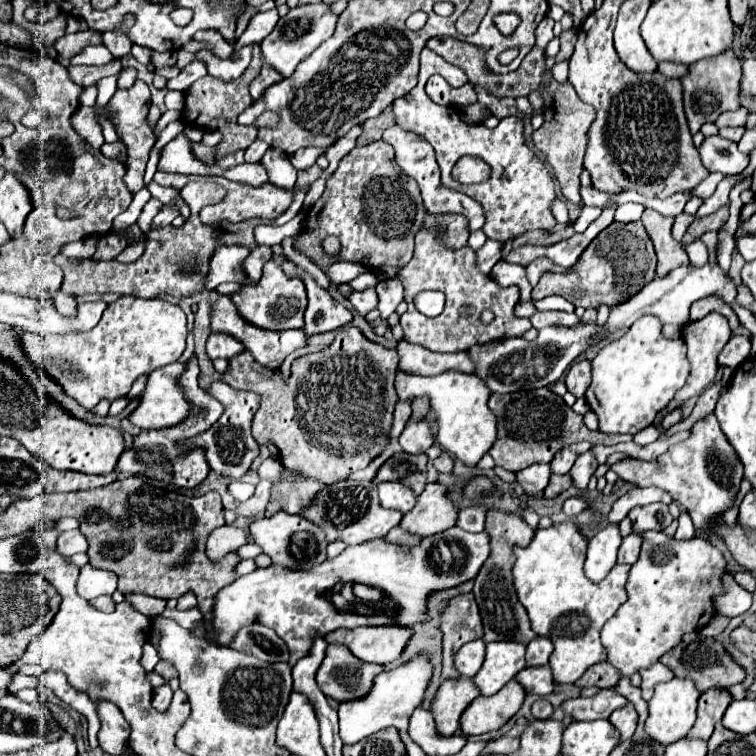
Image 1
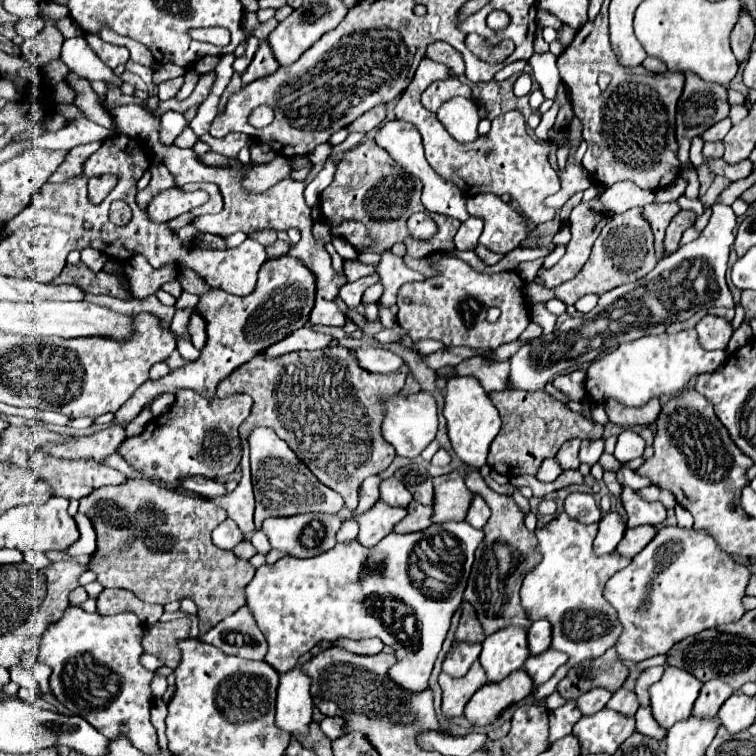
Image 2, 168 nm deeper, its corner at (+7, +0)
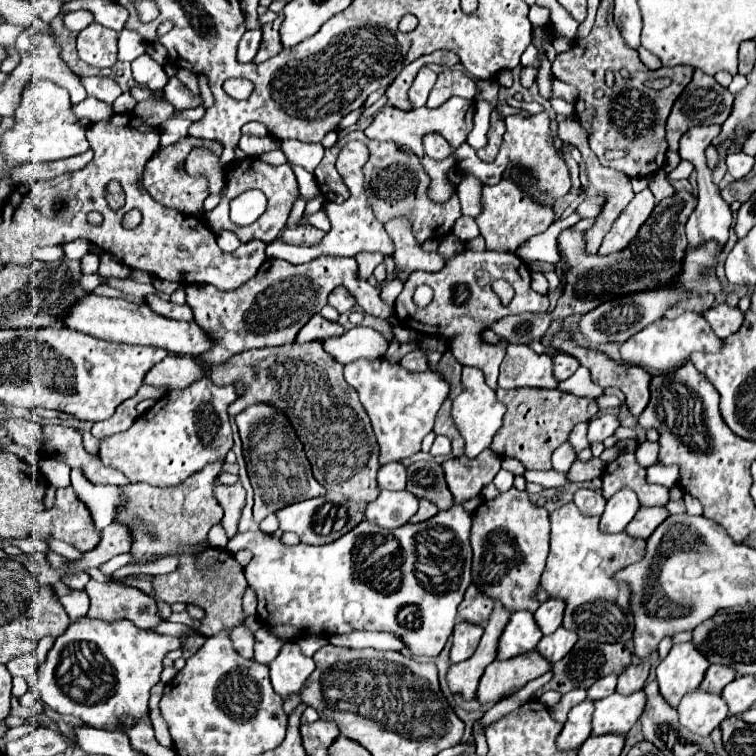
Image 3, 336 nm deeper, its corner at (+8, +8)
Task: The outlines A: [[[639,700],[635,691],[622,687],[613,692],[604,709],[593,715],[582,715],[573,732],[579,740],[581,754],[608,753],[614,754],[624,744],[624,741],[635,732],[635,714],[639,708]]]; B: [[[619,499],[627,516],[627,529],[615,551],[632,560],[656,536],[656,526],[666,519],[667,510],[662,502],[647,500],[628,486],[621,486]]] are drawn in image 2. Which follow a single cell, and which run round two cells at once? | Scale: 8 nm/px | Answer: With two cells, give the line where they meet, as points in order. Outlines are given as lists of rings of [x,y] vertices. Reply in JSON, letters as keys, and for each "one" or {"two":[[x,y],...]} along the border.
{"A":{"two":[[606,707],[608,706],[624,714],[634,716]]},"B":{"two":[[655,526],[653,524],[639,524],[627,528]]}}

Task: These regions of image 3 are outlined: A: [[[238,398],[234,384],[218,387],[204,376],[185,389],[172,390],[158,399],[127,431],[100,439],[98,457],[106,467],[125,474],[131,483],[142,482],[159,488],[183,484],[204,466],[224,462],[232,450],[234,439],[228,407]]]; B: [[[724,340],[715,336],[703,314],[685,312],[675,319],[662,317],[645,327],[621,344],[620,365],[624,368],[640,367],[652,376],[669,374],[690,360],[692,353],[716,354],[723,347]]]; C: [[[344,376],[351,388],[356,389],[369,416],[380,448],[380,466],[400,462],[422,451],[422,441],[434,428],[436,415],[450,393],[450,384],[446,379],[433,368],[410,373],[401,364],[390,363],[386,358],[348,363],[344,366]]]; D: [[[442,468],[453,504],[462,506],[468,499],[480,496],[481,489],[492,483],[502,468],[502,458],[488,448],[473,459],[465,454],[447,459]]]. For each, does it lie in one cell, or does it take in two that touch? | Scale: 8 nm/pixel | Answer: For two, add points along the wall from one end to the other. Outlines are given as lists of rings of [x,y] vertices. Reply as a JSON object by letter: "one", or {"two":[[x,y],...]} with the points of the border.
{"A":"one","B":"one","C":"one","D":"one"}

